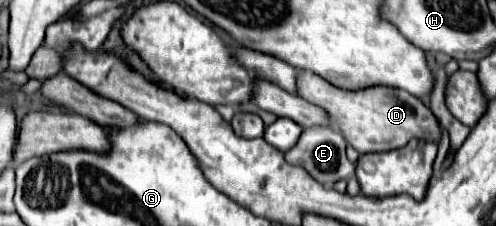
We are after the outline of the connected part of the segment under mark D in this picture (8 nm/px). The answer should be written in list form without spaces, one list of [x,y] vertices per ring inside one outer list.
[[[297,69],[297,95],[321,107],[329,117],[329,125],[339,129],[347,143],[359,153],[399,149],[405,147],[413,137],[435,143],[439,141],[439,125],[431,109],[423,105],[421,99],[409,95],[407,91],[397,91],[395,87],[365,87],[365,91],[345,91],[333,87],[311,71]]]

